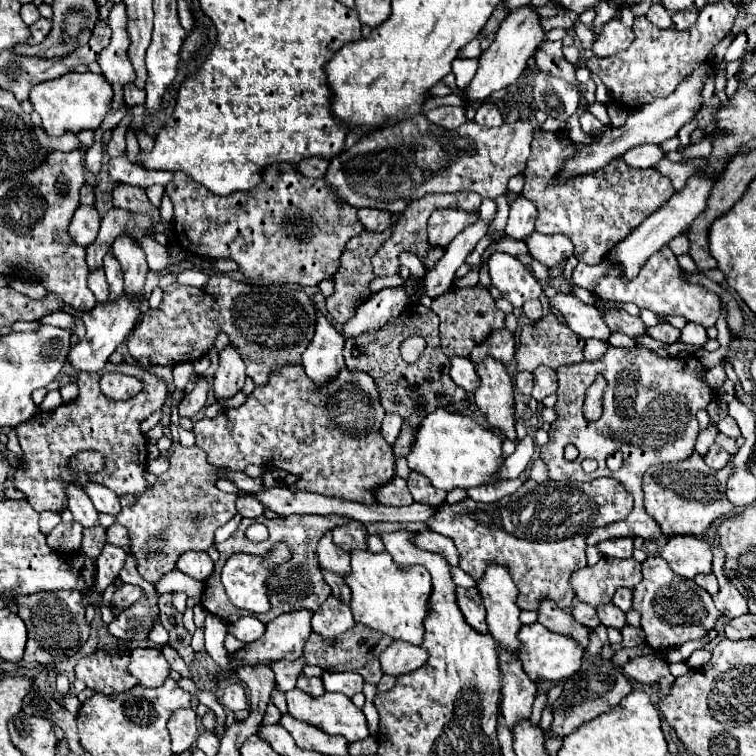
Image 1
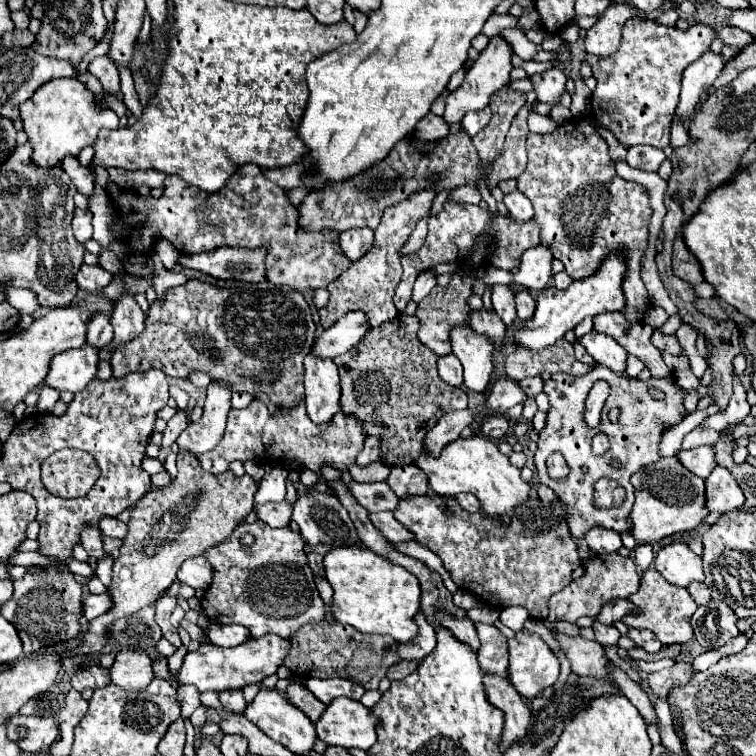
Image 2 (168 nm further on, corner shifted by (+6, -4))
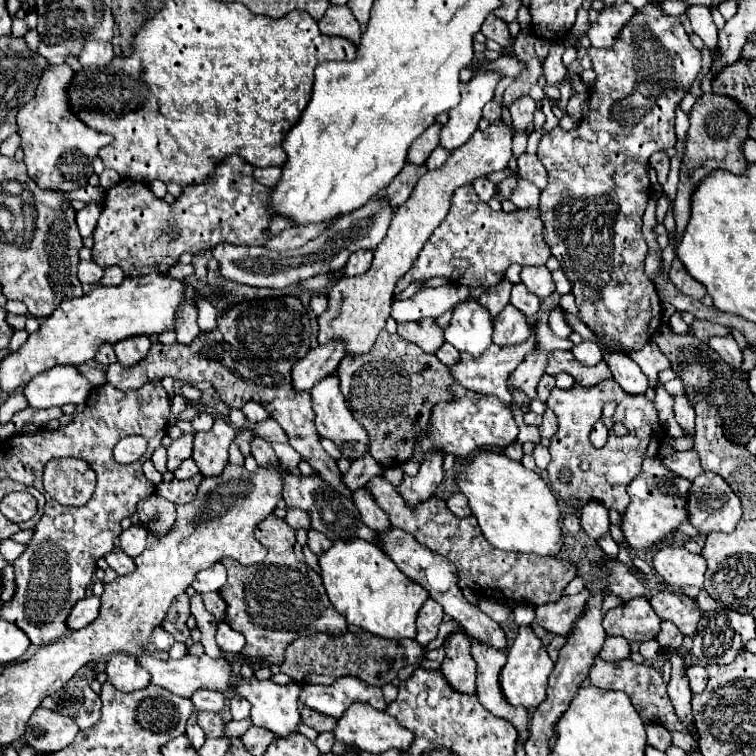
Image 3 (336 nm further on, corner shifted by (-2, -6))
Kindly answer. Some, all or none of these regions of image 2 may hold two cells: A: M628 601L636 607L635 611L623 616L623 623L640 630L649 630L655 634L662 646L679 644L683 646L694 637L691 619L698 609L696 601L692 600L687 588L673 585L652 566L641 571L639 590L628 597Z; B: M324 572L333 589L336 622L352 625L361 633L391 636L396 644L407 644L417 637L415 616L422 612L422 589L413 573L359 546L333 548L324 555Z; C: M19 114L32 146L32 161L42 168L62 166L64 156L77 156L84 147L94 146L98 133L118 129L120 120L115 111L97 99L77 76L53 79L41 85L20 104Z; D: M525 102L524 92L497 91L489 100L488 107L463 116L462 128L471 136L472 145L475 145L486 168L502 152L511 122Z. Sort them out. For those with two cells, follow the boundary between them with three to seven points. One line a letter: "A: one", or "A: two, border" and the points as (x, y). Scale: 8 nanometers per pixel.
A: one
B: one
C: one
D: two, border (487, 107), (491, 112), (489, 120), (482, 129), (471, 137)

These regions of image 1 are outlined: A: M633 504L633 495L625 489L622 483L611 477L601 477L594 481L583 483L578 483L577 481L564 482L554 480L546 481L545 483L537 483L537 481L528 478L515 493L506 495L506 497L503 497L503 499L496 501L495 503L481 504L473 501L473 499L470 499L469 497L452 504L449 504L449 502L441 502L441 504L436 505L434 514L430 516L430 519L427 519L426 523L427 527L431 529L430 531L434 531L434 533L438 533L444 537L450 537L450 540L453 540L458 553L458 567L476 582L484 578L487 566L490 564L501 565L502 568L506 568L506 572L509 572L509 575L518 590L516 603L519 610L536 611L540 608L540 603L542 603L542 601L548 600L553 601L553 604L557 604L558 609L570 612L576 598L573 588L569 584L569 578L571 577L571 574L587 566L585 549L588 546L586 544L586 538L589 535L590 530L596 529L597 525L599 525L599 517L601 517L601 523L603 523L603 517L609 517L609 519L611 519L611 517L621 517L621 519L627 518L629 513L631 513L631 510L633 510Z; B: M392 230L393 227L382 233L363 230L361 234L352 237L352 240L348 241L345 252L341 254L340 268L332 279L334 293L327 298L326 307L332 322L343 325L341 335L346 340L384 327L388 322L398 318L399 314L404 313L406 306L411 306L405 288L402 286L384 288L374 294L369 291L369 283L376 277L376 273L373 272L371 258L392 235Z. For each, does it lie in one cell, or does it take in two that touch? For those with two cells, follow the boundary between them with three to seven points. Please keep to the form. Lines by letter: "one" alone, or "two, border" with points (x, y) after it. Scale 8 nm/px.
A: one
B: two, border (372, 294), (354, 311), (343, 325)

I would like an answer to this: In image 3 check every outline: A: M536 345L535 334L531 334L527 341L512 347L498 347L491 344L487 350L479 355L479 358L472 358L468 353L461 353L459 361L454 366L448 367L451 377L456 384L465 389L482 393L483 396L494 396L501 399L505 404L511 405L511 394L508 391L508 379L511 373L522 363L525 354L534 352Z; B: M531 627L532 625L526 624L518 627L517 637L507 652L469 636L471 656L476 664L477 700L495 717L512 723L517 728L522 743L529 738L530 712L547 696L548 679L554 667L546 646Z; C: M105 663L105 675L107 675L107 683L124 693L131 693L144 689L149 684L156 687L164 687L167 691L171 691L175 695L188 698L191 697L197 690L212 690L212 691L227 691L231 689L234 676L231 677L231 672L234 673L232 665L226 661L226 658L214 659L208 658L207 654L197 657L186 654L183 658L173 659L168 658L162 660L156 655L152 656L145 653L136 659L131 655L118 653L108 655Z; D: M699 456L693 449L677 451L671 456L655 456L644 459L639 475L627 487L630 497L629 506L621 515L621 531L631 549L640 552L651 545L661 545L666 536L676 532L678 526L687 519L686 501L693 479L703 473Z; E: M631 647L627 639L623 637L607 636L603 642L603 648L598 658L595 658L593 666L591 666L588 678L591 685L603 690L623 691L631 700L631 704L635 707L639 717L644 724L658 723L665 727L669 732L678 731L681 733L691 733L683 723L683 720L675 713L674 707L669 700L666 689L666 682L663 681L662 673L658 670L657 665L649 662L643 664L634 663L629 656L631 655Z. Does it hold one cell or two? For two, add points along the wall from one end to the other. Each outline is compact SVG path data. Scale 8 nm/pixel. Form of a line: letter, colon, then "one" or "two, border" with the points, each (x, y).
A: one
B: two, border (506, 652), (506, 661), (498, 674), (499, 690), (513, 706), (524, 706), (530, 711)
C: two, border (138, 660), (149, 673), (150, 683)
D: two, border (661, 458), (660, 462), (665, 467), (691, 481)
E: two, border (598, 658), (608, 662), (624, 658), (629, 659)

